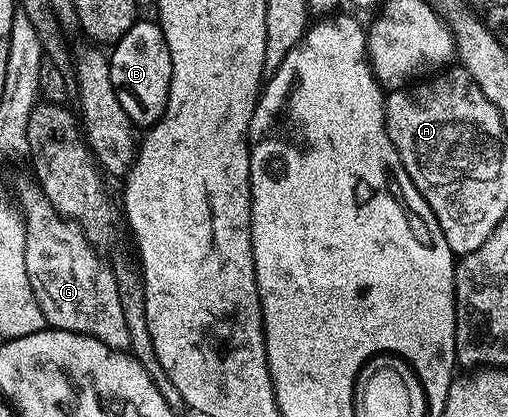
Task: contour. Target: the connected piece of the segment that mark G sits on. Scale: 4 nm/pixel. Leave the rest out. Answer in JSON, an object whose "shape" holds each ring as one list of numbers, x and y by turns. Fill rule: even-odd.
{"shape":[[33,181,26,182,18,190,18,198,22,201,20,214,26,225,26,271,32,284,32,292,40,304,46,317,47,327,55,330,67,330,77,334,87,334,104,344,110,350,129,351,127,322,124,321,123,309,120,308,119,293,116,280,108,265,94,249,95,243,87,237,82,227,69,218,59,214,58,209,47,200,41,187]]}

